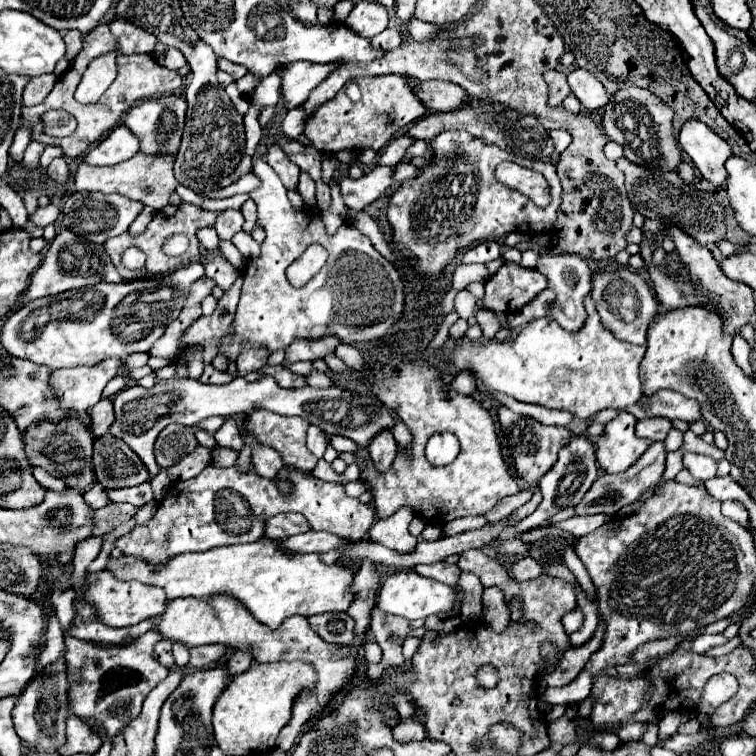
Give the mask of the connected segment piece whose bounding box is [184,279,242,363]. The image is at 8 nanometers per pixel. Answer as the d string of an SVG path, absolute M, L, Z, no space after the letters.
M238 279L230 291L224 293L224 297L218 301L216 311L210 317L200 317L184 335L184 345L204 345L204 363L210 363L218 355L220 339L228 333L228 327L234 319L236 305L240 299L240 287L242 279Z

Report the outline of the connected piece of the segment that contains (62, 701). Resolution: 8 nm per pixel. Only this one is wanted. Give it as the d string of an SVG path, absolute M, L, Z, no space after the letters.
M60 657L54 661L54 665L48 665L46 669L36 669L32 681L26 685L26 689L20 693L16 707L12 711L12 719L16 725L16 733L20 739L30 743L30 747L36 747L42 753L54 753L60 745L64 745L66 735L66 717L68 717L68 701L66 701L66 661Z

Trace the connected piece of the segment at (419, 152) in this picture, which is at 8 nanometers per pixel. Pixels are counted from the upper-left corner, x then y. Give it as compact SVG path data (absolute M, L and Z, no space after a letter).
M414 141L414 145L410 145L410 149L406 151L402 163L408 163L412 157L424 157L428 153L428 143L426 141Z

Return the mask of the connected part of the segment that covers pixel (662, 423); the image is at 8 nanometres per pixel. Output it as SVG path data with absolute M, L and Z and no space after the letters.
M664 417L642 419L636 423L636 435L652 439L652 441L664 441L670 429L672 429L672 421L666 421Z

